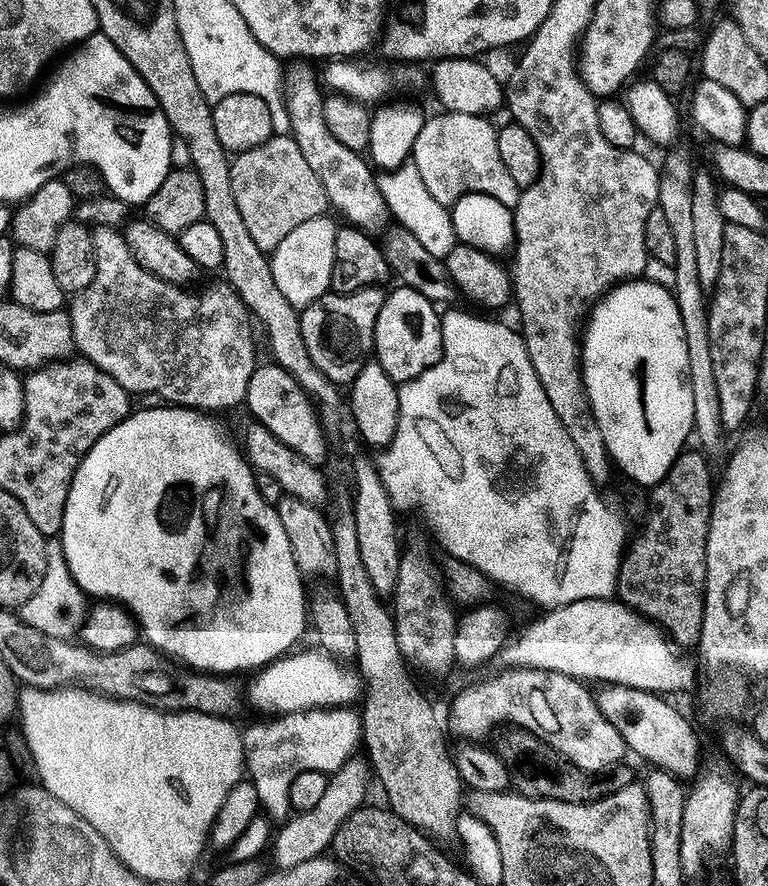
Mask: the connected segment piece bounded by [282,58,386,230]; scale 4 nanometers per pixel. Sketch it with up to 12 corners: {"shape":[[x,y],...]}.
{"shape":[[283,69],[292,139],[333,209],[368,230],[385,215],[374,168],[330,134],[318,72]]}

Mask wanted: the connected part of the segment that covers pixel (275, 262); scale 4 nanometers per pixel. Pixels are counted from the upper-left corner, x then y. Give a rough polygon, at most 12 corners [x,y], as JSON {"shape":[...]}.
{"shape":[[337,221],[294,226],[270,253],[278,290],[302,310],[327,294]]}

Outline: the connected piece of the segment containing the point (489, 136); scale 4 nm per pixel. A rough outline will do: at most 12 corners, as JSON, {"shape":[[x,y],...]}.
{"shape":[[487,115],[423,121],[410,160],[445,206],[487,192],[515,209],[521,188]]}

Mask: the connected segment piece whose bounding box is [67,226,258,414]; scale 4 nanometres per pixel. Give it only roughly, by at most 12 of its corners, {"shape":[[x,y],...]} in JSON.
{"shape":[[91,234],[75,351],[129,394],[240,408],[258,366],[231,284],[201,296]]}

